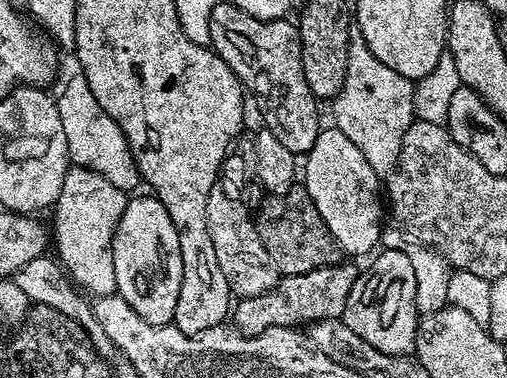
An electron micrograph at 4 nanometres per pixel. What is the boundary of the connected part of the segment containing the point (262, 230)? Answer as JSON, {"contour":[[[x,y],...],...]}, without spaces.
{"contour":[[[294,185],[288,192],[268,194],[264,198],[254,222],[269,259],[282,276],[308,274],[321,266],[340,262],[341,251],[303,185]]]}

